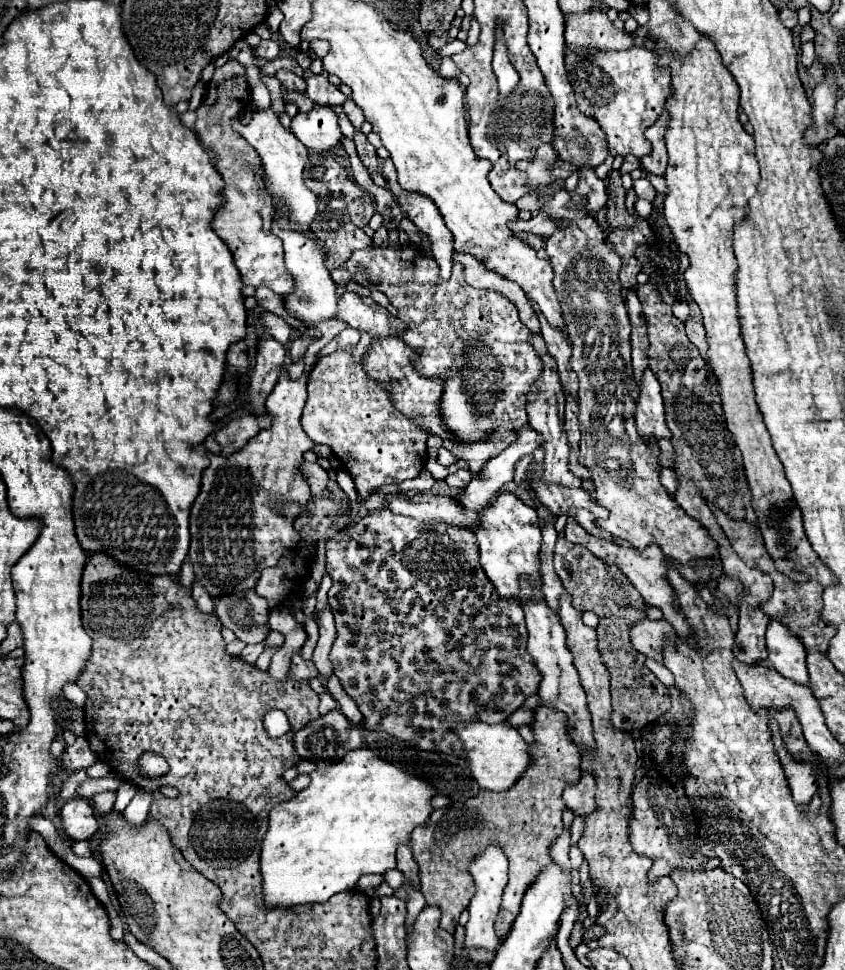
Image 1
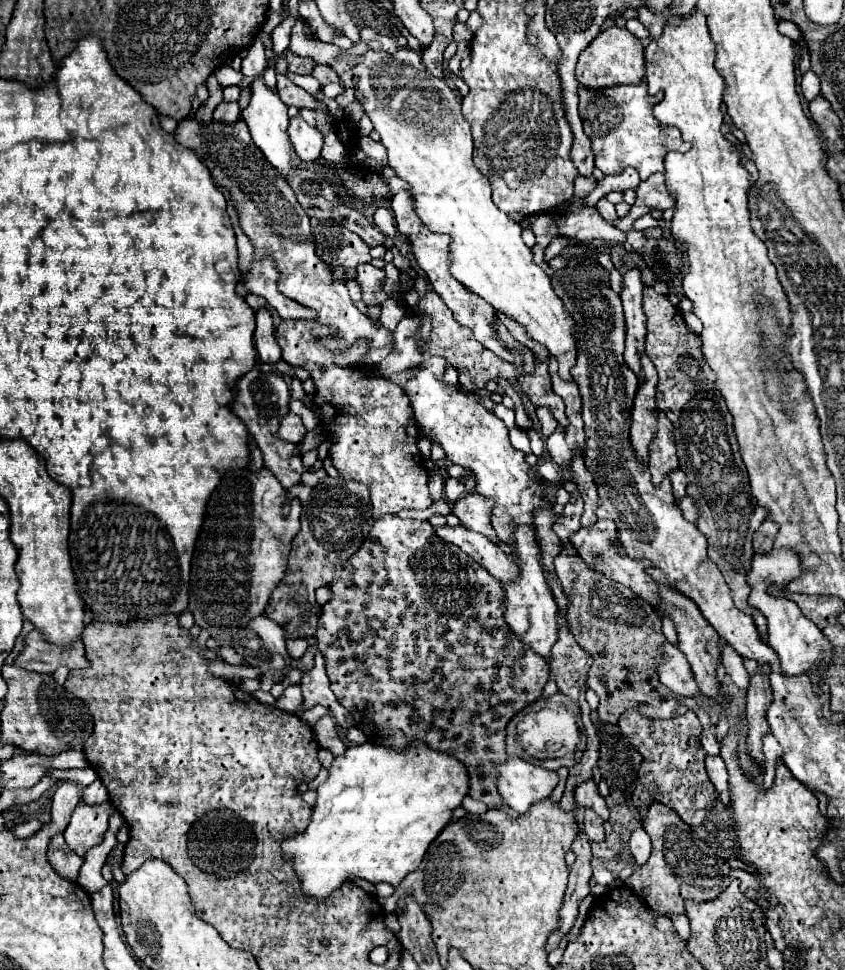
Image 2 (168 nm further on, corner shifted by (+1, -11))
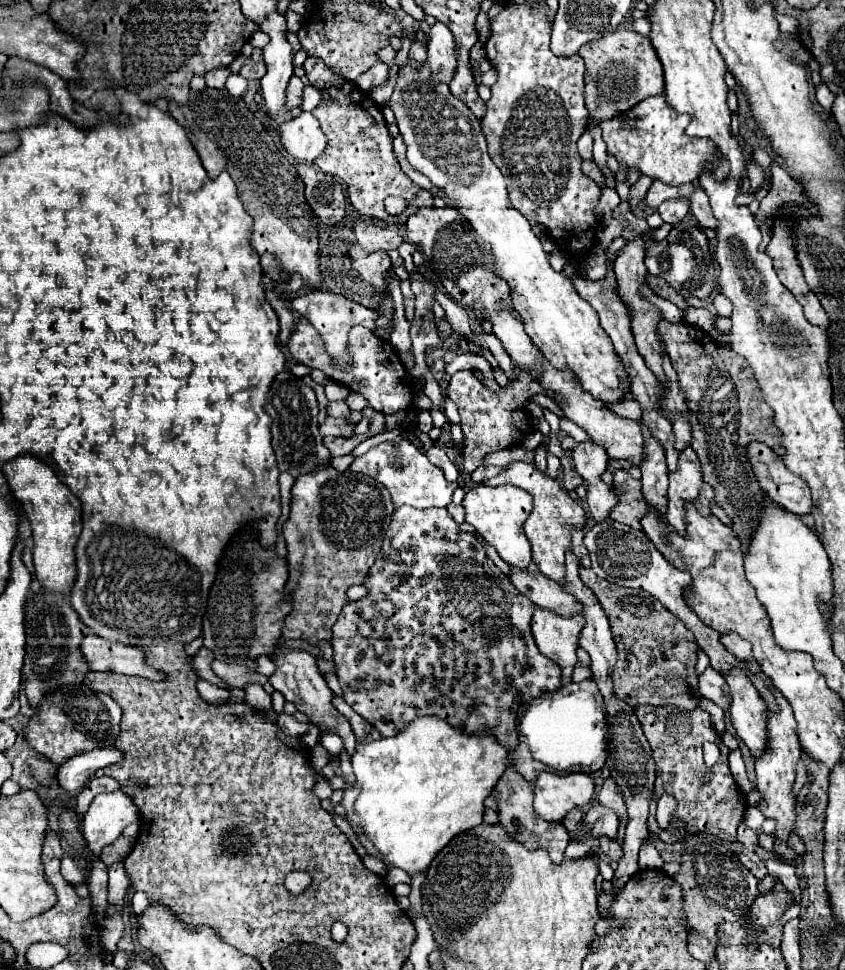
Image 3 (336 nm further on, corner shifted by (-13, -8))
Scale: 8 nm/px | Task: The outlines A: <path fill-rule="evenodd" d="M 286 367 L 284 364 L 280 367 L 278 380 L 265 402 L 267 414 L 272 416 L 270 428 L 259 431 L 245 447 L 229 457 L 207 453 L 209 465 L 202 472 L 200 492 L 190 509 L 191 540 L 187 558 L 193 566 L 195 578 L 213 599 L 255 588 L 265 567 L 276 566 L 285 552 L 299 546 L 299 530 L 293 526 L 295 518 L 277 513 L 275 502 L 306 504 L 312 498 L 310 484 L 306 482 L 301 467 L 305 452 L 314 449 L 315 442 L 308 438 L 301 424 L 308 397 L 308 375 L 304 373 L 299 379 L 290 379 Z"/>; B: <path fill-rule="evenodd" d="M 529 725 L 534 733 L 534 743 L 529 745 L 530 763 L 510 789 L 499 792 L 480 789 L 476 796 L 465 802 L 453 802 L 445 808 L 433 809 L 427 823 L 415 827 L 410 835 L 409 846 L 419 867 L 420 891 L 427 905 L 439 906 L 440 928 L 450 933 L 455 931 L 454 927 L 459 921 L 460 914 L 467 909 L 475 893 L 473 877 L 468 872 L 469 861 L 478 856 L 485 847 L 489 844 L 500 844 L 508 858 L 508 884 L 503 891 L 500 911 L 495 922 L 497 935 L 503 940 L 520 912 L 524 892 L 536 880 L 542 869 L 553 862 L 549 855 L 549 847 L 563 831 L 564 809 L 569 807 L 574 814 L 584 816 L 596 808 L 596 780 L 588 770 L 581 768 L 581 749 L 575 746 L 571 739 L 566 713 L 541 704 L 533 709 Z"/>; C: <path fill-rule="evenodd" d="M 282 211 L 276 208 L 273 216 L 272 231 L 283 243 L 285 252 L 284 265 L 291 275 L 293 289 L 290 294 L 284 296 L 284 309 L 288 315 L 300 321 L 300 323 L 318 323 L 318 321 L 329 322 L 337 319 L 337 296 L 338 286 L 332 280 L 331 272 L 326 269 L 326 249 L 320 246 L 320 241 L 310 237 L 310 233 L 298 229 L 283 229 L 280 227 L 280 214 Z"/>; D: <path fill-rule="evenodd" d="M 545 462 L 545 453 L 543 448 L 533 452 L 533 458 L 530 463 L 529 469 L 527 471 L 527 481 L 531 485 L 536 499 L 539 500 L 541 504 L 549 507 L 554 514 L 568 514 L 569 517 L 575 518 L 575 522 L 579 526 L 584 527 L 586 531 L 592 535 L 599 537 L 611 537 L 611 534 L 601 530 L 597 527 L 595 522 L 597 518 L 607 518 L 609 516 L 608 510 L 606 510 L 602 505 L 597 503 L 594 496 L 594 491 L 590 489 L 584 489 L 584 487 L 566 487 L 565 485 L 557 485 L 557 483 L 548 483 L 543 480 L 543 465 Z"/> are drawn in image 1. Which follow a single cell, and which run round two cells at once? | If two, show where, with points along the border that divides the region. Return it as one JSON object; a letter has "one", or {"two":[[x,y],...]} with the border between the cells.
{"A":"one","B":{"two":[[582,769],[577,780],[573,783],[568,783],[562,789],[563,802],[567,806]]},"C":"one","D":"one"}

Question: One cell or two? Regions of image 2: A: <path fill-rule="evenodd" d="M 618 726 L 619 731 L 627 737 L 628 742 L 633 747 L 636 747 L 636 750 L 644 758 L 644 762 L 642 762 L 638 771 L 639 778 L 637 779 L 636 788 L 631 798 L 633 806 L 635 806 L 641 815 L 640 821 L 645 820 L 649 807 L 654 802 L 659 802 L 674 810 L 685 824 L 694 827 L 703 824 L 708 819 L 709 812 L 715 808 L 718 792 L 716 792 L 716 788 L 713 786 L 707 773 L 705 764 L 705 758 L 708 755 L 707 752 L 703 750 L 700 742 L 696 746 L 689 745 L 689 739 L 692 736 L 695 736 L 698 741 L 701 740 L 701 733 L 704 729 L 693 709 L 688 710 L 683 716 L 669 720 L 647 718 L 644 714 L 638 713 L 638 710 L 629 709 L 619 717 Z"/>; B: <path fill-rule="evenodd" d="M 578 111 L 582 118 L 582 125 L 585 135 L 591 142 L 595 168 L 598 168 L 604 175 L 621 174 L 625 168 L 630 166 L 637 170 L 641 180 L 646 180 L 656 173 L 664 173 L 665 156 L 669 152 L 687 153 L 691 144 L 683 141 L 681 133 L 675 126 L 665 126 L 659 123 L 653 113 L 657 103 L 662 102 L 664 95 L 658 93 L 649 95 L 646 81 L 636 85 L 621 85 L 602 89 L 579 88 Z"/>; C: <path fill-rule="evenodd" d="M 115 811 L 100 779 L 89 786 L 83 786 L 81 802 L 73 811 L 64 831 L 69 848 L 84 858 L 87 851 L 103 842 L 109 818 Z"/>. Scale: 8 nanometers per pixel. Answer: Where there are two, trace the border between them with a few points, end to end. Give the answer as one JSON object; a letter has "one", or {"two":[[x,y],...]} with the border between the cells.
{"A":"one","B":"one","C":{"two":[[108,801],[93,804],[81,802]]}}

